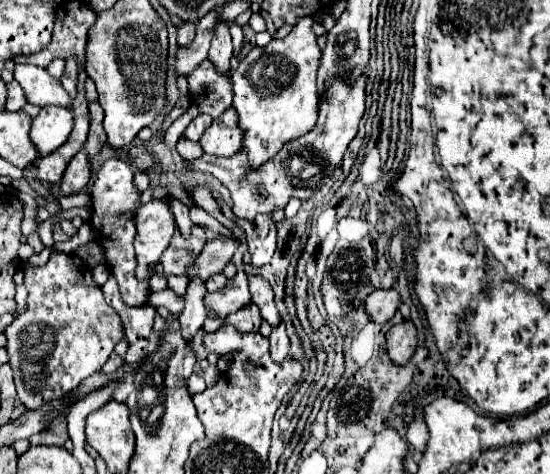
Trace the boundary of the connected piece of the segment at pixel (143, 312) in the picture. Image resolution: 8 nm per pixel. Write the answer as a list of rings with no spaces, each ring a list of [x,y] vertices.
[[[109,277],[101,289],[103,289],[107,305],[111,305],[123,321],[125,337],[129,341],[129,351],[125,355],[127,365],[143,361],[149,353],[149,335],[151,335],[151,327],[153,327],[155,307],[151,307],[151,305],[143,305],[143,307],[125,305],[113,277]]]

